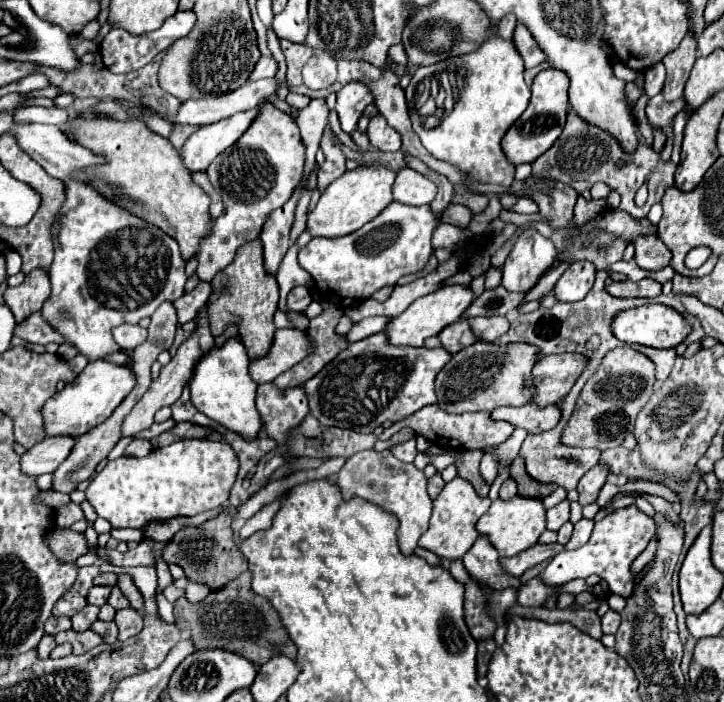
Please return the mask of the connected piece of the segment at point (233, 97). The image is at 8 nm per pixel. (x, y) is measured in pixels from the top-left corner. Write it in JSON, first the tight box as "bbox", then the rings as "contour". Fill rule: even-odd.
{"bbox":[160,79,276,125],"contour":[[[260,79],[248,81],[240,89],[220,95],[220,97],[204,97],[204,99],[188,99],[180,105],[176,115],[168,119],[168,115],[160,115],[162,119],[174,125],[210,125],[220,119],[232,117],[234,113],[248,111],[252,107],[262,105],[268,97],[276,93],[276,79]]]}

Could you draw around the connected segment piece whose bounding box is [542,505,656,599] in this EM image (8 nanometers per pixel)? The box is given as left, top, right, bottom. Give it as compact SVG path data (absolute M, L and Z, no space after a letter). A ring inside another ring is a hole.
M636 505L616 509L614 513L606 515L602 521L598 521L594 525L592 537L586 545L582 545L580 549L562 551L560 555L556 555L552 559L552 563L548 563L548 567L544 569L542 579L550 585L564 585L572 579L578 579L578 577L586 579L588 575L596 573L608 583L610 593L622 595L626 599L632 593L634 577L636 577L632 573L632 563L646 549L646 545L650 543L654 533L656 533L654 519L648 517L646 513L642 513L640 509L636 509Z

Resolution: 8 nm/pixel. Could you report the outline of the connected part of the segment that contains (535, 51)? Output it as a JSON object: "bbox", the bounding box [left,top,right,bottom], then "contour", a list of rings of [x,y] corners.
{"bbox":[512,23,546,69],"contour":[[[522,23],[516,25],[516,31],[514,31],[514,39],[512,41],[514,41],[516,51],[522,55],[526,69],[536,67],[536,65],[540,65],[546,59],[544,51],[538,47],[538,43],[532,37],[532,33]]]}

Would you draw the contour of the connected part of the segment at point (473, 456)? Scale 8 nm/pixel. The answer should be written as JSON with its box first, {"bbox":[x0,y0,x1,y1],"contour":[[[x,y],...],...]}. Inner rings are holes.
{"bbox":[455,450,490,497],"contour":[[[464,450],[461,459],[455,462],[457,475],[472,483],[472,487],[476,489],[476,493],[480,493],[482,497],[488,497],[490,487],[482,481],[479,472],[479,465],[483,456],[481,450]],[[470,453],[470,454],[467,454]]]}

